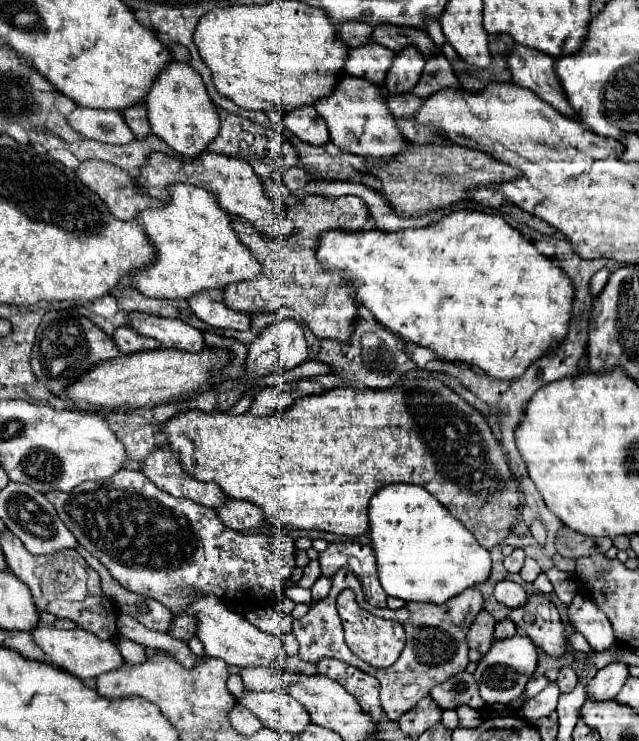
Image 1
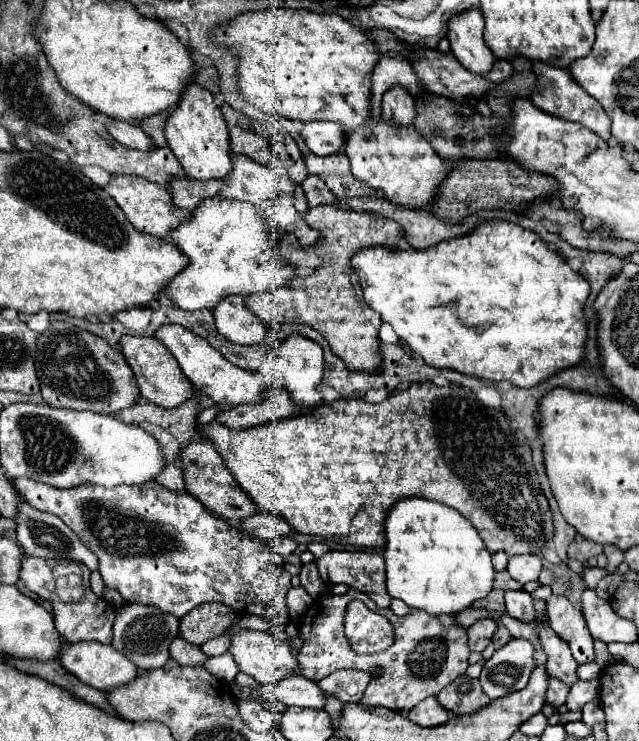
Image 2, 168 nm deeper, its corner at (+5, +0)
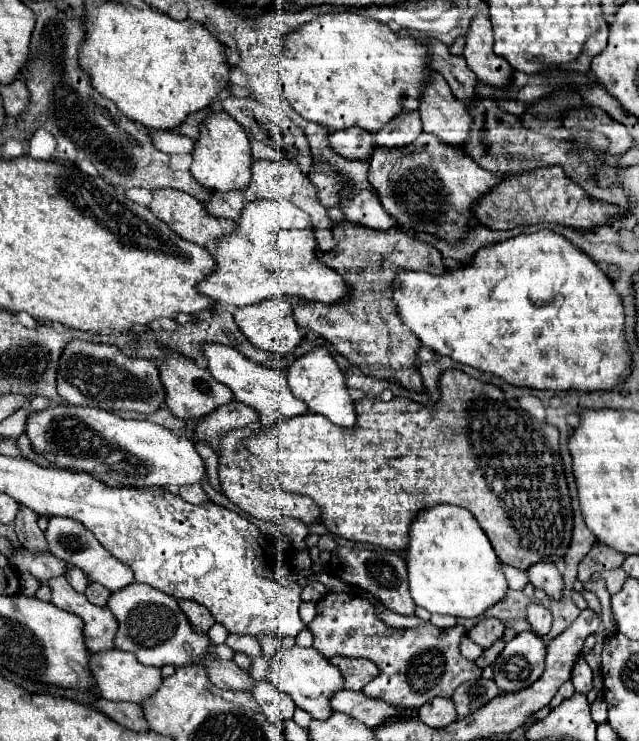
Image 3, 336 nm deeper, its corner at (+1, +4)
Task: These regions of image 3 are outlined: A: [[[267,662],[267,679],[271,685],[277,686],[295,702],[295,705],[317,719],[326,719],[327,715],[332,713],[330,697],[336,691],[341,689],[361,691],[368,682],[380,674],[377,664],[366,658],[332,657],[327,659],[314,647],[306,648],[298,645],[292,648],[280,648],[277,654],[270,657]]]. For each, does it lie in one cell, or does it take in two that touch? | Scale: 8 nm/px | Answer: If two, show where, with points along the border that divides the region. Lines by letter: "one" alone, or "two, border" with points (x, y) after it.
A: two, border (329, 659), (339, 671), (343, 688)

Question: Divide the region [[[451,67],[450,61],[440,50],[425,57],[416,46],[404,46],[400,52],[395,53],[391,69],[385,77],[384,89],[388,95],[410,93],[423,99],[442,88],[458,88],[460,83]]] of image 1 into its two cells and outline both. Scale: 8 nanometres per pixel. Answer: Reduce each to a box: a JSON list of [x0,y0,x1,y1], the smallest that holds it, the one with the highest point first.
[[384,46,426,95],[410,50,460,99]]

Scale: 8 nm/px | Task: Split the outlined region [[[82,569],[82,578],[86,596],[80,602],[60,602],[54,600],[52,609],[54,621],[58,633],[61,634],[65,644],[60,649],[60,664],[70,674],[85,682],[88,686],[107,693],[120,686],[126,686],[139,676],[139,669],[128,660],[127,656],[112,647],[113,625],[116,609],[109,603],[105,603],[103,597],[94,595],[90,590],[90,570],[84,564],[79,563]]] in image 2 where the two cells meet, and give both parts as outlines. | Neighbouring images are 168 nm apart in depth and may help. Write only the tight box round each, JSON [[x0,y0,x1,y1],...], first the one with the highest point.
[[52,563,116,645],[60,641,139,693]]

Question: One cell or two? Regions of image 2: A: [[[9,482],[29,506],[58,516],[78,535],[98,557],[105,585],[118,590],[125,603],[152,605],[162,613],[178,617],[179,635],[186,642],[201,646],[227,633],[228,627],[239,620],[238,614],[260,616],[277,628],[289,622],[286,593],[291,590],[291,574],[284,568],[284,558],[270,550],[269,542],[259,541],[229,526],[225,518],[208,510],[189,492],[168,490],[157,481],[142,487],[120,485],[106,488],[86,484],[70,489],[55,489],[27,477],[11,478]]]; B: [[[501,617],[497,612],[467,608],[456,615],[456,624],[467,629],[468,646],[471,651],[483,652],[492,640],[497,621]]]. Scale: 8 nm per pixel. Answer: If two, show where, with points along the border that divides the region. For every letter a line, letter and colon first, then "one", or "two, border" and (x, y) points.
A: two, border (238, 613), (226, 605), (213, 601), (199, 603), (179, 618)
B: two, border (496, 621), (492, 617), (484, 617), (478, 619), (467, 629)

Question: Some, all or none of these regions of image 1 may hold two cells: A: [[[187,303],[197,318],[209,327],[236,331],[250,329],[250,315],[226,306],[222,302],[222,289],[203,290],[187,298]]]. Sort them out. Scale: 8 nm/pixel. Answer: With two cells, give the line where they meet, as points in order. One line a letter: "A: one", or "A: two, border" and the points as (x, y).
A: one

